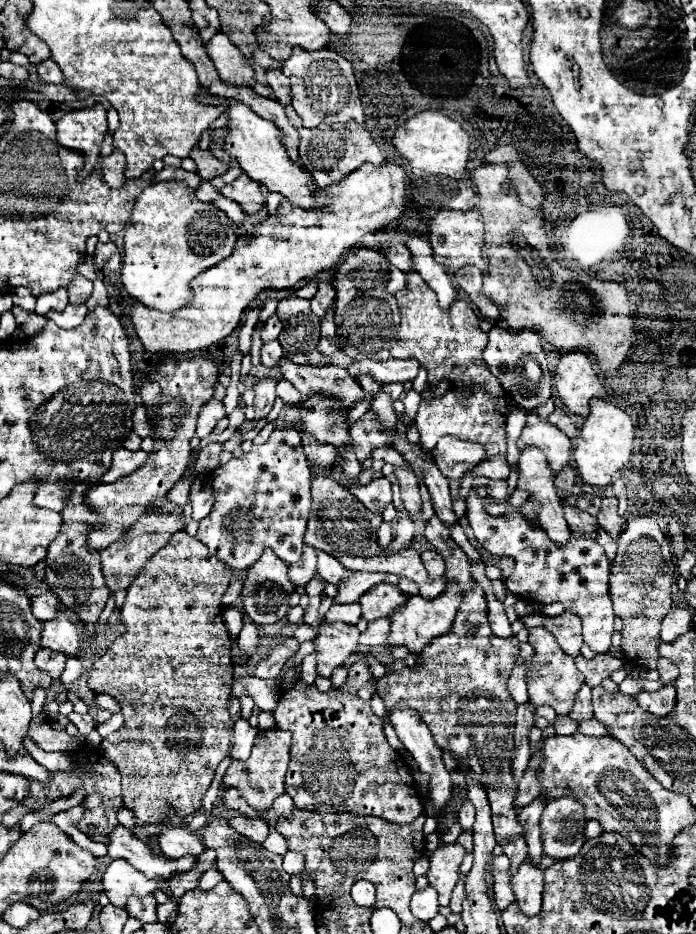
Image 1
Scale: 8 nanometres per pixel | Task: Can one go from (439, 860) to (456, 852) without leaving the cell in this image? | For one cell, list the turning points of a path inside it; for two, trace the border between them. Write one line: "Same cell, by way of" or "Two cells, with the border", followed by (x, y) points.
Same cell, by way of (445, 852)

